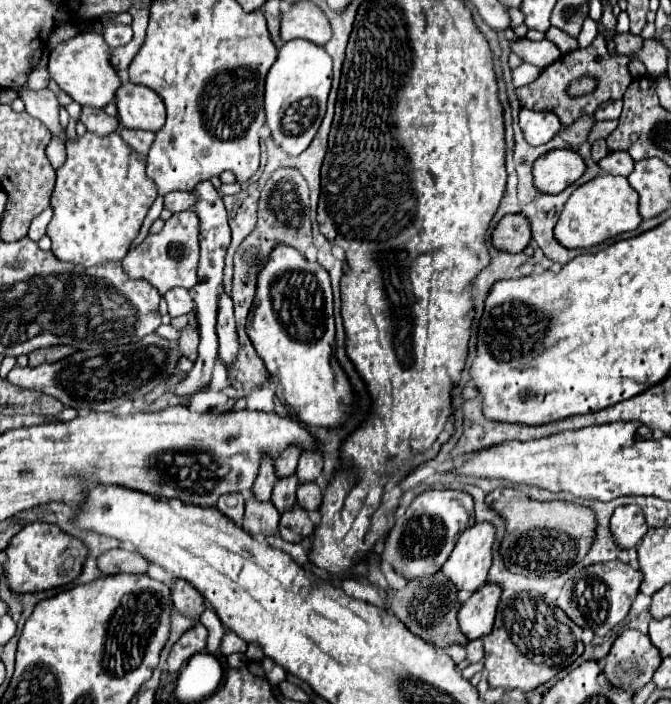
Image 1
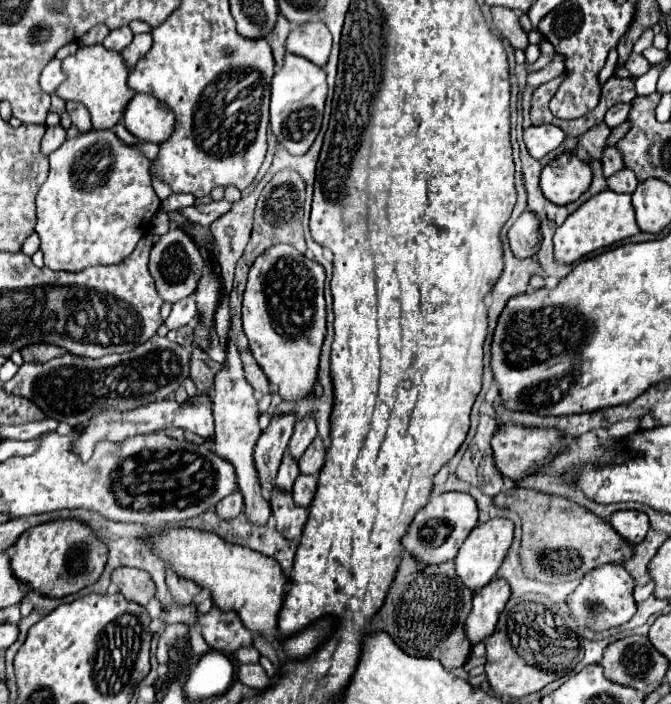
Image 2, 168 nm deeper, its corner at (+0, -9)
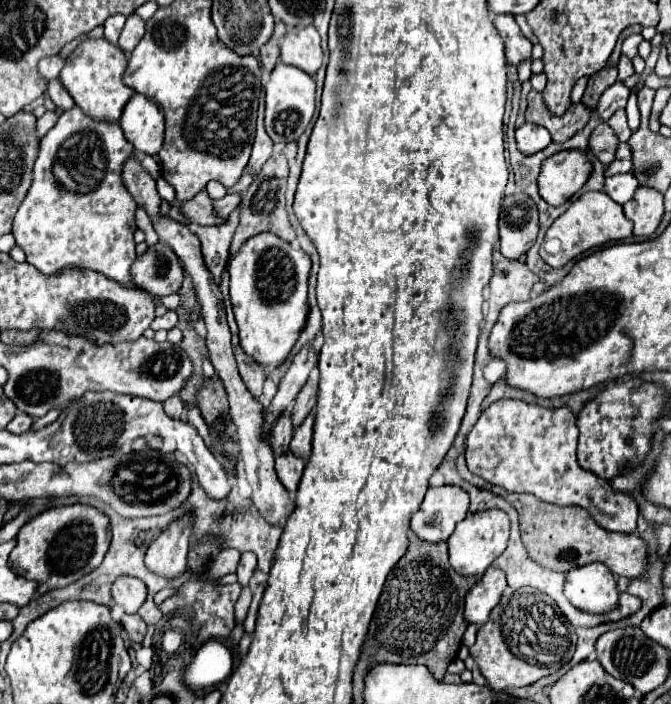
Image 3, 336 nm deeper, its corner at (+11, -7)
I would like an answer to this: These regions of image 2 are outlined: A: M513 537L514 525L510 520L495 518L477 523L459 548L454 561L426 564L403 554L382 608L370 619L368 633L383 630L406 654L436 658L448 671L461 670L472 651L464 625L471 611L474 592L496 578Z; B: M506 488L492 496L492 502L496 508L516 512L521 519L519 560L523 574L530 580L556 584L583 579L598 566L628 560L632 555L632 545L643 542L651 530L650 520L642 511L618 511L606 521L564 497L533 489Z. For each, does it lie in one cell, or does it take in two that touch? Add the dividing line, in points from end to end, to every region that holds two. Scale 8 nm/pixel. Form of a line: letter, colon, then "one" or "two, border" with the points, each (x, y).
A: two, border (454, 561), (456, 575), (473, 592)
B: two, border (607, 521), (619, 534), (631, 545)

